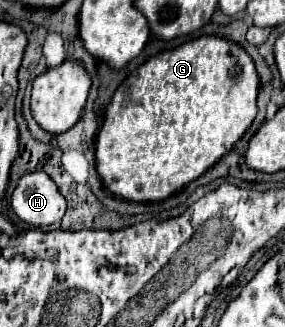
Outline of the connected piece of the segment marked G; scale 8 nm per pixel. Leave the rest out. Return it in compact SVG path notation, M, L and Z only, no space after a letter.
M202 35L198 39L190 39L174 49L166 49L154 57L150 57L144 65L140 65L136 69L136 73L132 73L114 93L108 109L106 109L106 115L104 115L104 121L102 121L102 127L98 131L98 137L96 137L96 171L98 175L102 177L104 185L114 193L114 195L120 195L122 199L126 201L138 201L138 203L144 203L144 201L162 201L166 199L168 195L172 195L174 191L182 189L186 183L198 179L206 169L210 169L216 161L220 161L222 155L226 155L234 143L246 133L246 129L252 125L254 117L256 117L256 95L258 95L258 89L260 89L260 79L258 79L258 73L254 69L254 61L250 59L250 55L240 47L236 45L234 41L228 41L228 39L222 39L222 37L214 37L214 35Z

